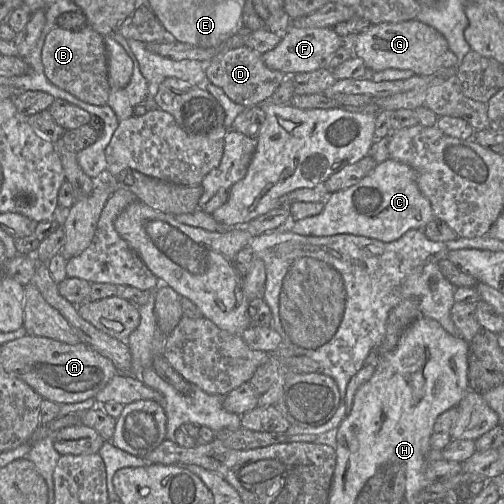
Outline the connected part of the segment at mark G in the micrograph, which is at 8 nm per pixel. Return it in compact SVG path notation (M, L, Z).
M416 19L398 23L371 25L357 35L354 56L361 58L367 69L378 72L385 69L411 70L415 75L438 73L437 59L449 50L446 38L435 28Z

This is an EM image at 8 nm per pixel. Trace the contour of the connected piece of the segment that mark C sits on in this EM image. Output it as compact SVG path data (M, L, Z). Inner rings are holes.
M391 158L377 166L358 183L351 187L329 194L323 211L315 216L301 220L287 220L273 232L291 231L303 236L333 236L352 234L373 238L382 242L393 242L411 229L424 231L425 226L434 218L430 202L421 194L414 170Z

